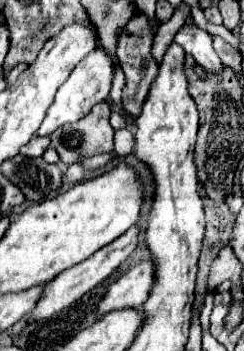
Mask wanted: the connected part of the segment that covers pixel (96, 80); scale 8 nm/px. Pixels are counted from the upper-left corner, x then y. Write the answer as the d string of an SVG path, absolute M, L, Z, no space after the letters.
M97 46L93 52L89 52L85 56L85 60L81 64L75 66L75 70L71 72L71 76L67 78L67 82L63 86L59 86L57 94L55 94L55 100L53 104L49 106L47 110L47 116L43 120L43 124L39 126L37 130L37 136L45 136L45 134L51 134L53 130L61 128L63 124L69 124L69 122L77 122L79 118L87 116L87 112L91 112L91 108L99 102L105 102L109 98L109 92L111 92L111 82L113 82L113 76L115 76L115 60L113 56L105 50L105 46Z

